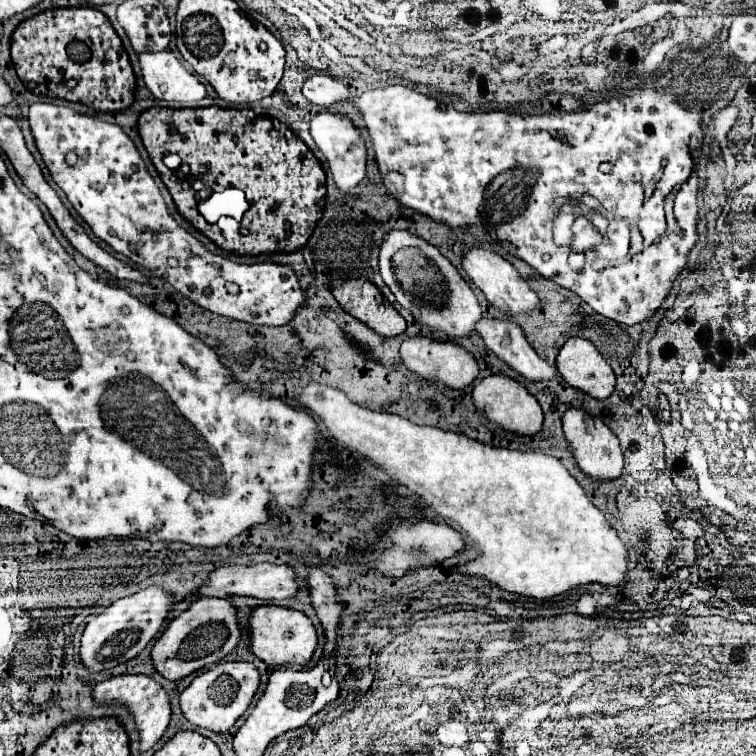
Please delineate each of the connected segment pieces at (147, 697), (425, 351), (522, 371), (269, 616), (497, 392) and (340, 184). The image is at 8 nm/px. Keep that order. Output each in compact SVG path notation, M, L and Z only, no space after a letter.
M122 674L122 676L112 676L110 680L104 680L94 686L94 698L96 702L104 700L118 700L124 702L130 712L136 718L136 726L140 730L140 750L146 752L152 748L168 728L170 716L172 716L172 706L170 706L170 696L168 692L152 678L146 674Z
M422 336L406 338L400 346L400 356L402 356L402 364L410 372L418 374L424 380L434 380L450 390L466 388L478 376L478 364L472 358L472 354L452 342L434 342L430 338L422 338Z
M482 318L476 328L486 346L514 372L528 378L530 382L548 382L558 374L554 366L550 366L534 352L516 322Z
M258 606L250 618L250 640L250 650L268 666L308 664L318 646L318 634L312 620L304 612L284 606Z
M494 374L494 376L488 376L482 382L478 382L476 388L472 390L472 404L478 412L484 412L490 422L498 424L506 432L514 432L514 434L522 434L522 436L534 436L542 428L540 404L536 402L534 396L528 394L528 390L522 384L518 384L516 380L512 380L508 376Z
M320 110L310 122L310 134L312 134L316 146L320 148L320 152L328 160L336 188L342 192L350 192L352 188L356 188L362 182L364 170L366 170L366 146L364 146L362 136L352 126L352 122L342 114Z

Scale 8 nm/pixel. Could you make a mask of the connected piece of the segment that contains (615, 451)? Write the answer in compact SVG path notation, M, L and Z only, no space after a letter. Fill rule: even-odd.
M570 408L570 410L564 414L562 424L564 424L564 436L566 436L566 440L568 440L568 446L570 446L570 450L572 450L572 456L574 456L574 460L576 460L578 468L580 468L588 478L594 478L594 480L614 480L614 478L622 476L624 456L622 456L618 438L608 430L608 426L606 426L602 420L590 418L584 410ZM588 424L594 424L594 432L592 432L592 434L588 432Z

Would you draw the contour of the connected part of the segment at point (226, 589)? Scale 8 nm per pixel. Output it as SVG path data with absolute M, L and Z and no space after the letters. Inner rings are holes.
M260 562L252 566L220 566L216 568L206 584L200 588L200 596L254 596L262 600L286 600L296 596L298 592L298 580L296 580L296 570L288 564L270 564L270 562Z

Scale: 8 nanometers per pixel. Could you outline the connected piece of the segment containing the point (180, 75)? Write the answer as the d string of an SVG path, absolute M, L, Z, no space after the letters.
M170 50L140 54L140 66L146 88L158 100L192 106L206 96L204 84L190 74Z

